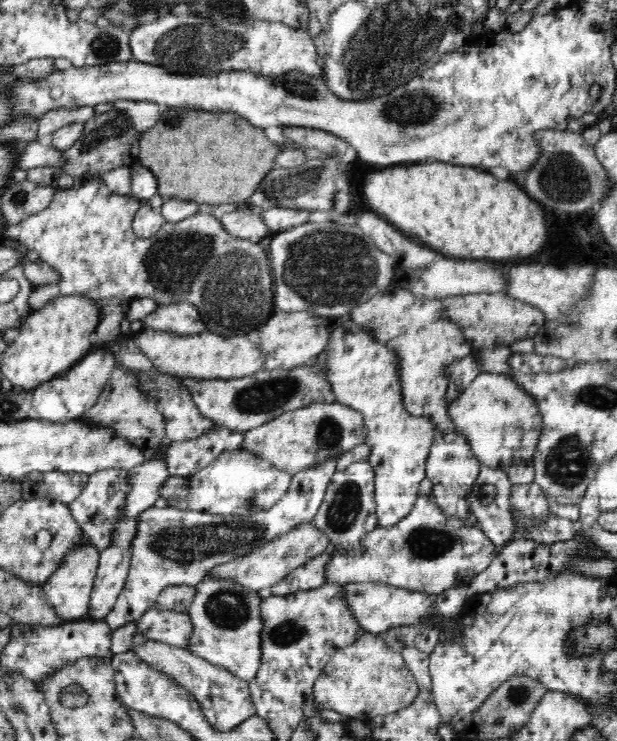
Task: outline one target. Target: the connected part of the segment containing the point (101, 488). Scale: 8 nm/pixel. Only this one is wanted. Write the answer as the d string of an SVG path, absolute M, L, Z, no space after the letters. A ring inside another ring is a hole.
M107 469L90 474L80 494L68 505L74 520L83 530L86 538L90 539L100 552L110 544L114 523L121 517L126 495L131 489L129 473L120 469Z

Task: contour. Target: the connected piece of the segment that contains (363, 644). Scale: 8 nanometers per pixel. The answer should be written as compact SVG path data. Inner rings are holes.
M364 633L354 644L341 648L313 684L312 695L319 708L333 710L351 719L371 722L410 706L419 686L402 653L392 650L382 635Z

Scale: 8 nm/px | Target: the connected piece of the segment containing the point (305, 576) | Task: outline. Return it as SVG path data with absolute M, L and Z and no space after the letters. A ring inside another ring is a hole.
M329 547L321 555L311 558L306 564L295 568L288 573L286 578L271 586L266 593L274 596L284 596L298 591L320 588L322 584L327 583L326 564L332 558L332 551L334 549Z

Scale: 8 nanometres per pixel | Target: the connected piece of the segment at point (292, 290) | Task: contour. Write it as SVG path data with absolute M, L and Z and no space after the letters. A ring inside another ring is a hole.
M308 221L307 223L301 224L300 226L292 227L291 229L282 231L281 233L271 235L265 242L265 247L268 253L271 275L274 278L274 306L276 310L287 313L311 311L321 315L322 317L333 317L337 320L346 319L350 316L350 312L352 312L356 306L360 306L362 302L370 300L374 294L378 294L378 292L390 286L390 282L392 282L392 278L394 276L394 268L397 266L393 257L380 250L372 242L372 239L368 239L366 237L365 232L362 232L357 224L355 226L350 226L349 224L338 224L337 221L330 221L326 223Z

